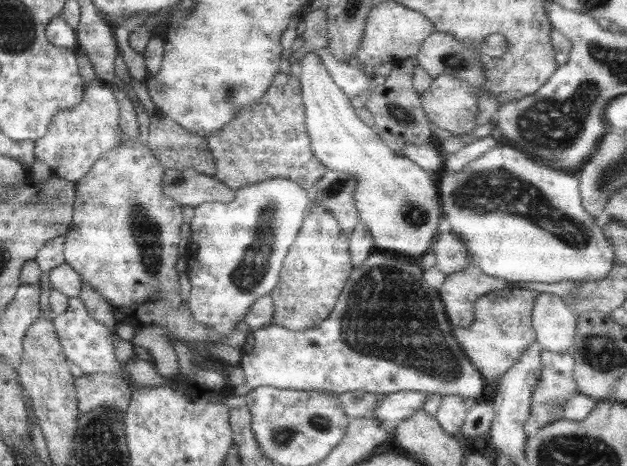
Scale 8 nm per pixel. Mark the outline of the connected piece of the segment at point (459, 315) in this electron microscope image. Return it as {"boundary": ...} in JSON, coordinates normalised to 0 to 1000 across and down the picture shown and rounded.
{"boundary":[[[751,564],[740,582],[715,590],[697,624],[721,704],[746,704],[756,687],[758,644],[764,635],[817,620],[818,609],[801,597],[778,592],[766,573]]]}

